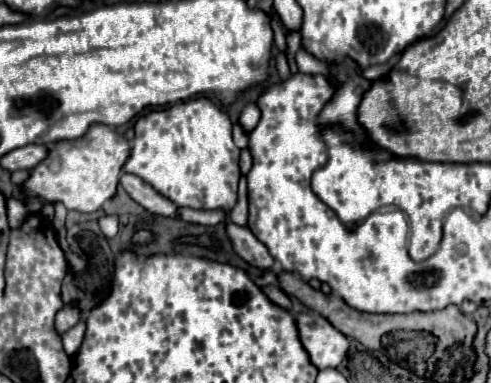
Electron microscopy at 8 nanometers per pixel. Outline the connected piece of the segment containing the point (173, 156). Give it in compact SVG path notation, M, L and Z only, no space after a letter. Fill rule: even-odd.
M207 97L155 109L137 119L131 153L123 171L141 177L179 207L201 211L223 209L229 213L237 203L237 185L241 177L241 151L233 143L231 127L231 117Z

